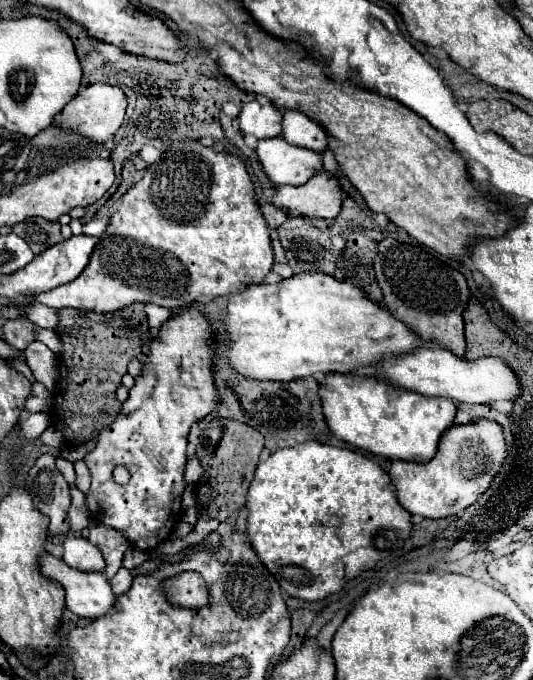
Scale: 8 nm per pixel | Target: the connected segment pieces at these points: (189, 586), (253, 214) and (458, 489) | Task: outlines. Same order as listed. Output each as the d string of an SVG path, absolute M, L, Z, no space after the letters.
M182 572L172 580L164 582L164 592L170 604L186 608L202 608L208 604L208 588L202 578L194 572Z
M182 138L182 140L170 142L170 146L162 154L162 158L158 162L154 162L152 166L148 166L144 170L144 176L122 196L120 208L110 216L108 228L98 238L96 248L90 256L90 262L82 270L82 274L76 280L72 280L64 286L58 286L58 288L42 292L42 294L36 294L34 300L40 302L40 304L46 304L50 308L58 308L58 310L60 308L76 308L76 310L94 310L94 312L116 312L124 306L130 306L132 302L144 302L144 304L152 302L152 304L164 306L164 308L180 308L180 306L196 302L196 298L200 294L228 296L228 294L238 292L238 288L244 286L244 284L260 284L264 280L264 276L270 272L272 264L274 264L274 252L272 252L272 244L270 244L270 230L268 230L266 220L264 220L264 216L262 216L262 212L256 204L254 184L250 180L250 174L248 174L244 162L238 156L232 156L228 152L216 152L210 146L202 146L198 138Z
M484 418L452 426L440 438L438 448L436 456L426 464L394 460L390 466L390 478L396 486L398 502L414 516L448 518L460 514L490 488L506 458L502 426Z

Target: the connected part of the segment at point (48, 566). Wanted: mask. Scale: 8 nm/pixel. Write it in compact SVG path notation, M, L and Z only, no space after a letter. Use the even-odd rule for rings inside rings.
M44 552L40 556L40 568L44 578L56 580L66 590L66 606L80 618L96 620L108 614L116 602L116 594L110 582L96 572L80 572L64 564L64 560Z

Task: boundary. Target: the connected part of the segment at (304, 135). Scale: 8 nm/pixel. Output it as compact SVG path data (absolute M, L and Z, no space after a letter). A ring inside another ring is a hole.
M286 110L282 126L282 134L290 144L310 148L314 152L324 152L328 146L328 132L324 132L320 124L316 124L300 110Z

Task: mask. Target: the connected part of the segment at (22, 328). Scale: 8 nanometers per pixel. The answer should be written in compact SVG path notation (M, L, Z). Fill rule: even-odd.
M28 318L6 320L4 334L6 334L8 344L12 344L18 350L26 350L26 346L36 340L36 324L30 322Z

